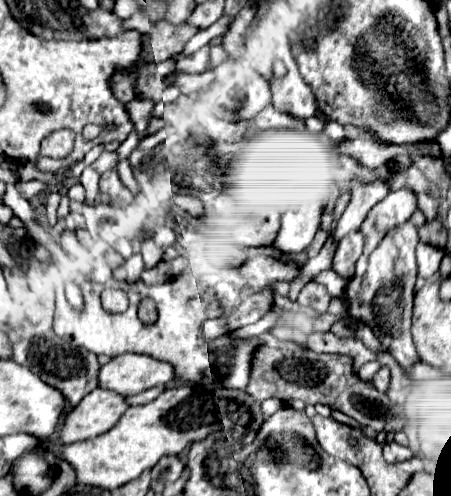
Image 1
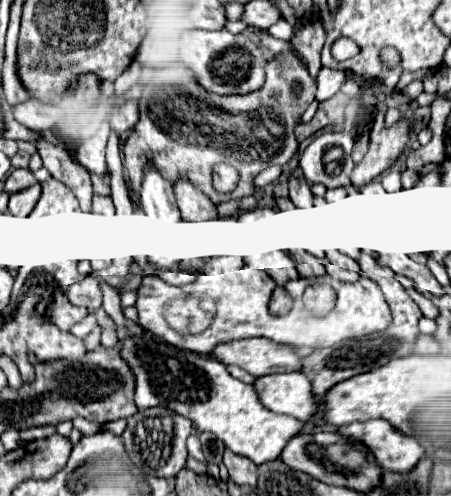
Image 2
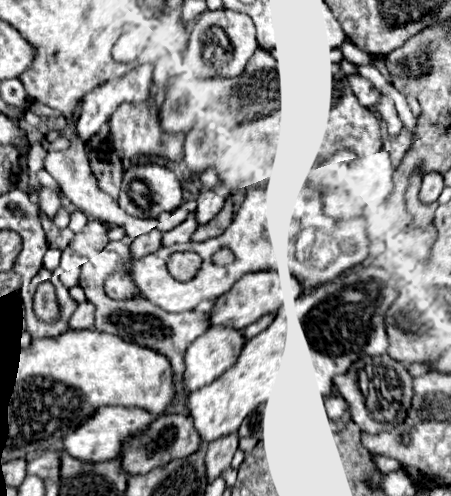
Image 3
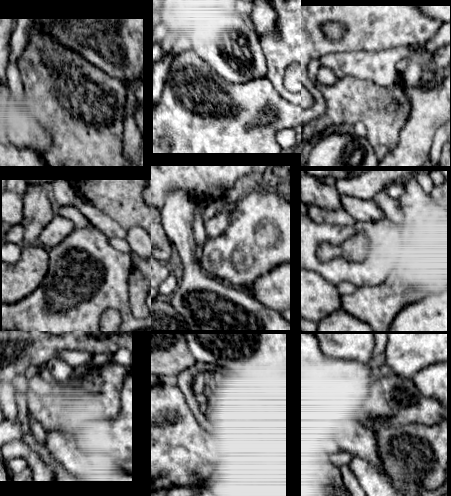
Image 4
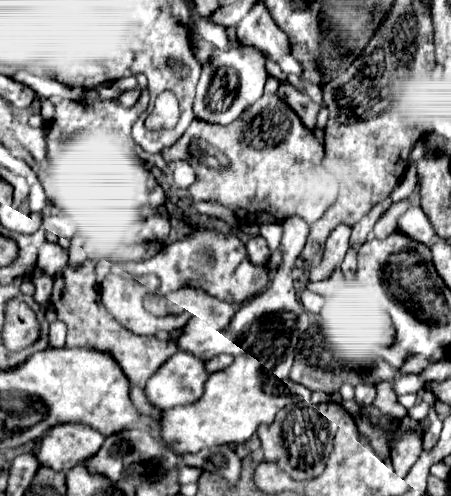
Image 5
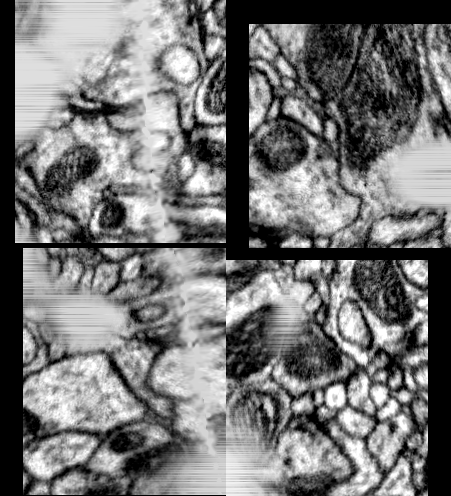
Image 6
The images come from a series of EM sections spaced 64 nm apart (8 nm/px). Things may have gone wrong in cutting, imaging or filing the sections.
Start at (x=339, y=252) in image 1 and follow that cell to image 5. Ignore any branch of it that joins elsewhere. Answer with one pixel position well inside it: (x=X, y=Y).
(x=335, y=252)

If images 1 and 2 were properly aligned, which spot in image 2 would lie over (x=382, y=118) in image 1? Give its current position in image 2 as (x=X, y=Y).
(x=76, y=85)

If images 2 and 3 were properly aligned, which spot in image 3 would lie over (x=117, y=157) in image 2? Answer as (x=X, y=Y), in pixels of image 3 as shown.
(x=390, y=136)

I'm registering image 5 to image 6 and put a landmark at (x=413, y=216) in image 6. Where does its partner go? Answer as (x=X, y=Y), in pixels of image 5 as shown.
(x=390, y=197)

